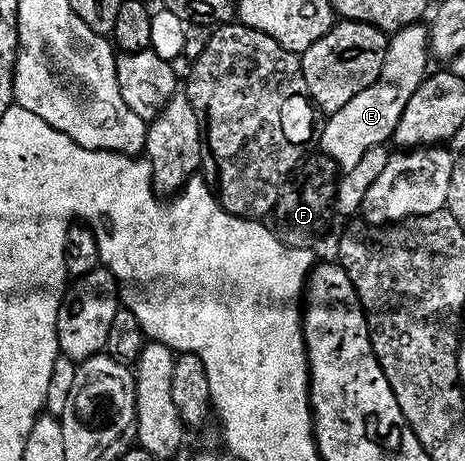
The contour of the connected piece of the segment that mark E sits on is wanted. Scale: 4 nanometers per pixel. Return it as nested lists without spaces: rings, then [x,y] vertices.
[[[423,25],[406,27],[390,36],[385,53],[385,69],[381,77],[365,93],[357,93],[345,109],[333,113],[322,124],[322,154],[335,164],[340,172],[354,169],[365,158],[369,149],[384,146],[394,136],[397,125],[405,113],[405,105],[417,89],[421,89],[424,79],[428,78],[427,62],[432,62],[431,37],[428,28]]]

